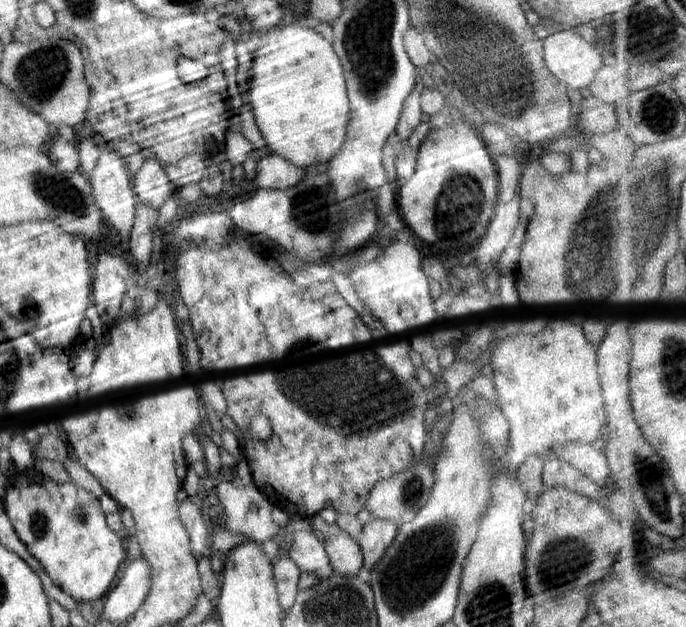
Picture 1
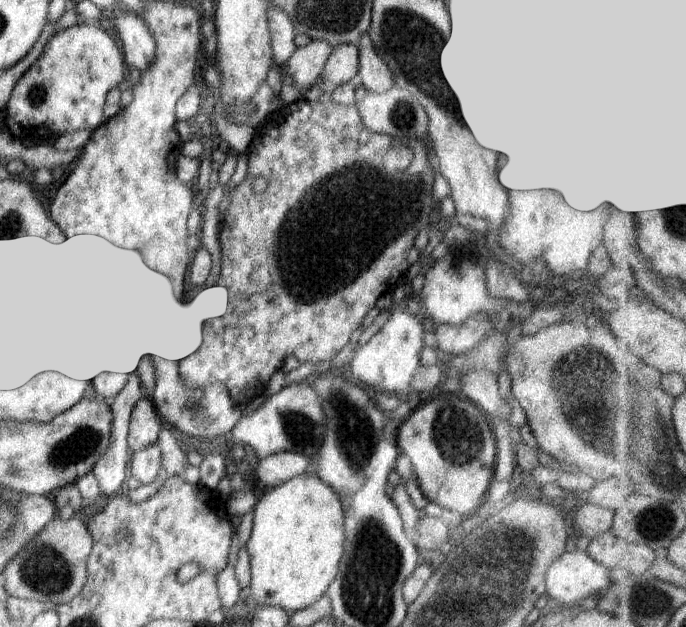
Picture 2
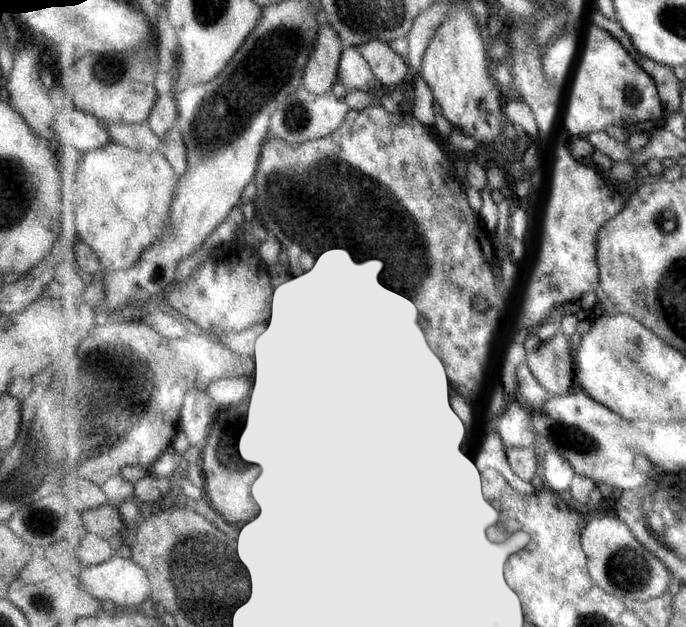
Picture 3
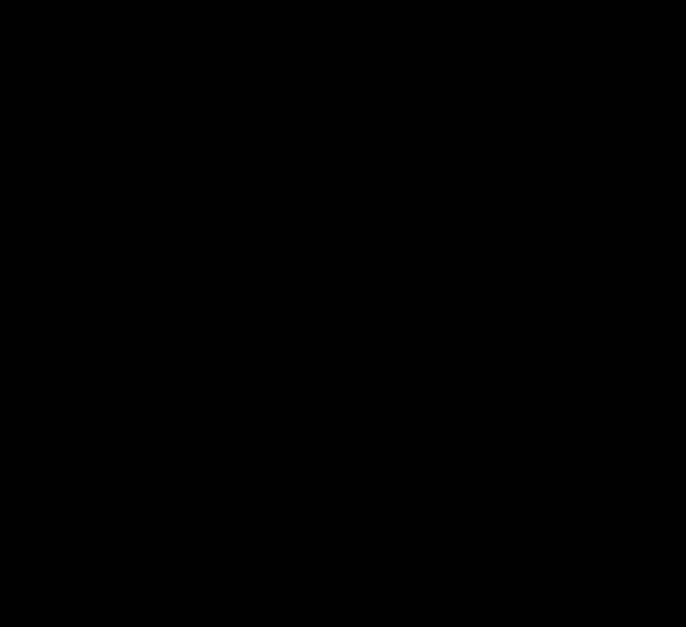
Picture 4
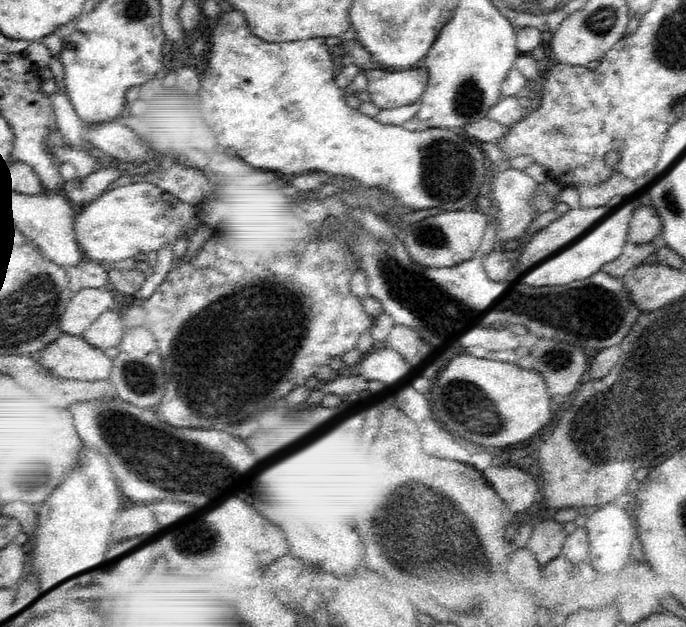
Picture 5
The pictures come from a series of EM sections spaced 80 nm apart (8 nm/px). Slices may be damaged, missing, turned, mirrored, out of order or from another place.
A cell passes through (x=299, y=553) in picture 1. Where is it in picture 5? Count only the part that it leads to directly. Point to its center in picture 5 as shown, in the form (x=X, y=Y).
(x=84, y=308)

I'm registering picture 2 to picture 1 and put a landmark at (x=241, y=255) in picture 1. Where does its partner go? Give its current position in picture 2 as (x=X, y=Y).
(x=239, y=387)

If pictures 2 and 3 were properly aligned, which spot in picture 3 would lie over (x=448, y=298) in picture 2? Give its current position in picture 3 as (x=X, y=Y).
(x=245, y=300)

